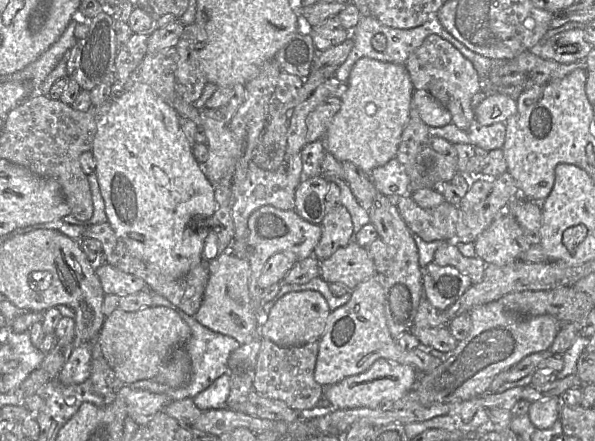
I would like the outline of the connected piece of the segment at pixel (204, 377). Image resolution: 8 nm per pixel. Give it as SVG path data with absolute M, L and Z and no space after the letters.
M180 310L179 313L182 319L191 329L191 336L184 344L192 365L192 377L190 382L187 385L179 388L172 388L166 384L159 383L154 379L140 380L130 384L130 386L135 389L142 389L153 393L164 394L170 399L170 402L172 400L194 398L197 394L206 390L220 376L229 373L229 356L240 346L240 343L234 338L212 331L211 329L203 326L195 319L194 316L190 316Z

